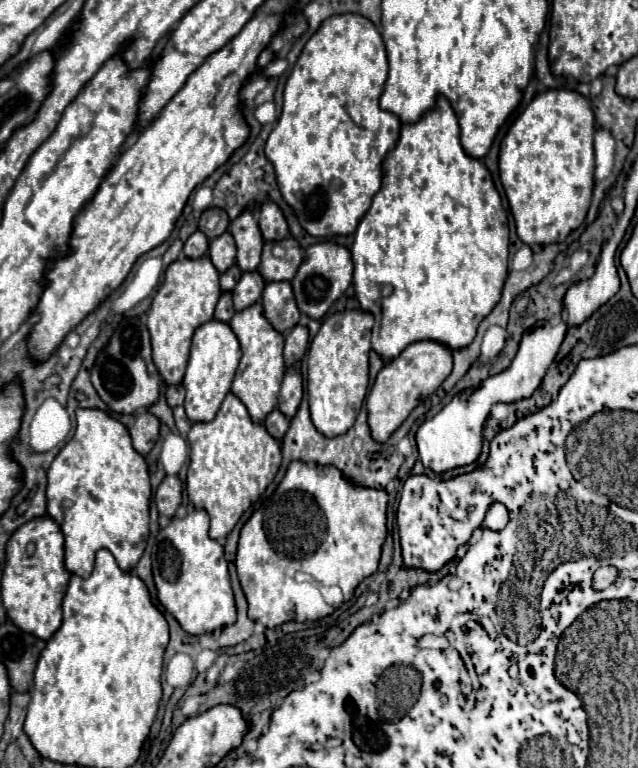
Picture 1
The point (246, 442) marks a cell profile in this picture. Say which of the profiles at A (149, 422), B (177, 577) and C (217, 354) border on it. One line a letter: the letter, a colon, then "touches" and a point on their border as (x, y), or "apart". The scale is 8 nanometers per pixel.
A: apart
B: touches (209, 522)
C: touches (215, 413)

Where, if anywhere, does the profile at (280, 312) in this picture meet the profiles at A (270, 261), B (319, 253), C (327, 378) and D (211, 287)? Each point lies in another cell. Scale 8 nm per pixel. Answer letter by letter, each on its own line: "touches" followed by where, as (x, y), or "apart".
A: touches (278, 280)
B: touches (295, 300)
C: apart
D: apart

